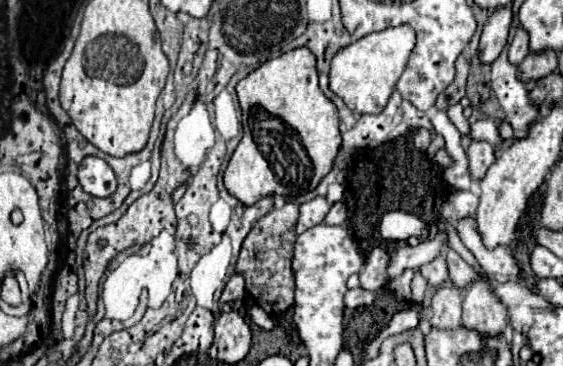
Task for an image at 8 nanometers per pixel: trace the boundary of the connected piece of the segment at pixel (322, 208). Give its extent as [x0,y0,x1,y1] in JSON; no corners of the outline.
[297,196,329,234]

